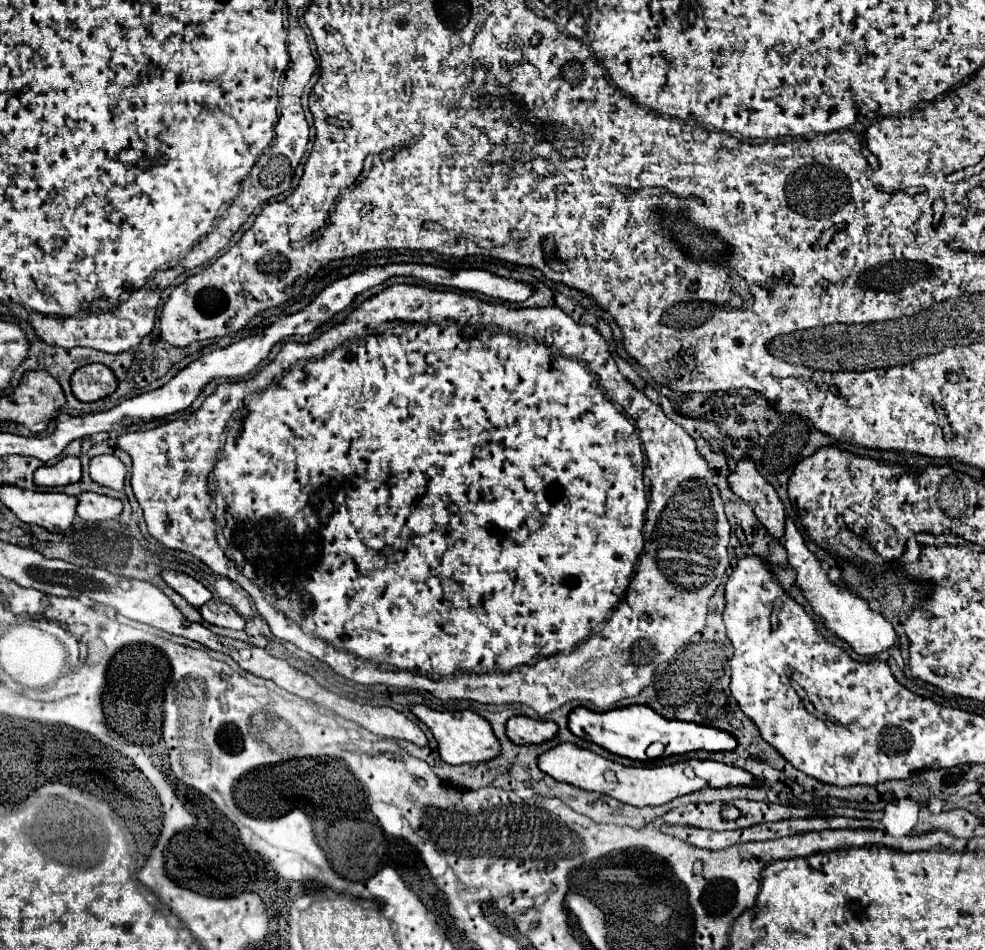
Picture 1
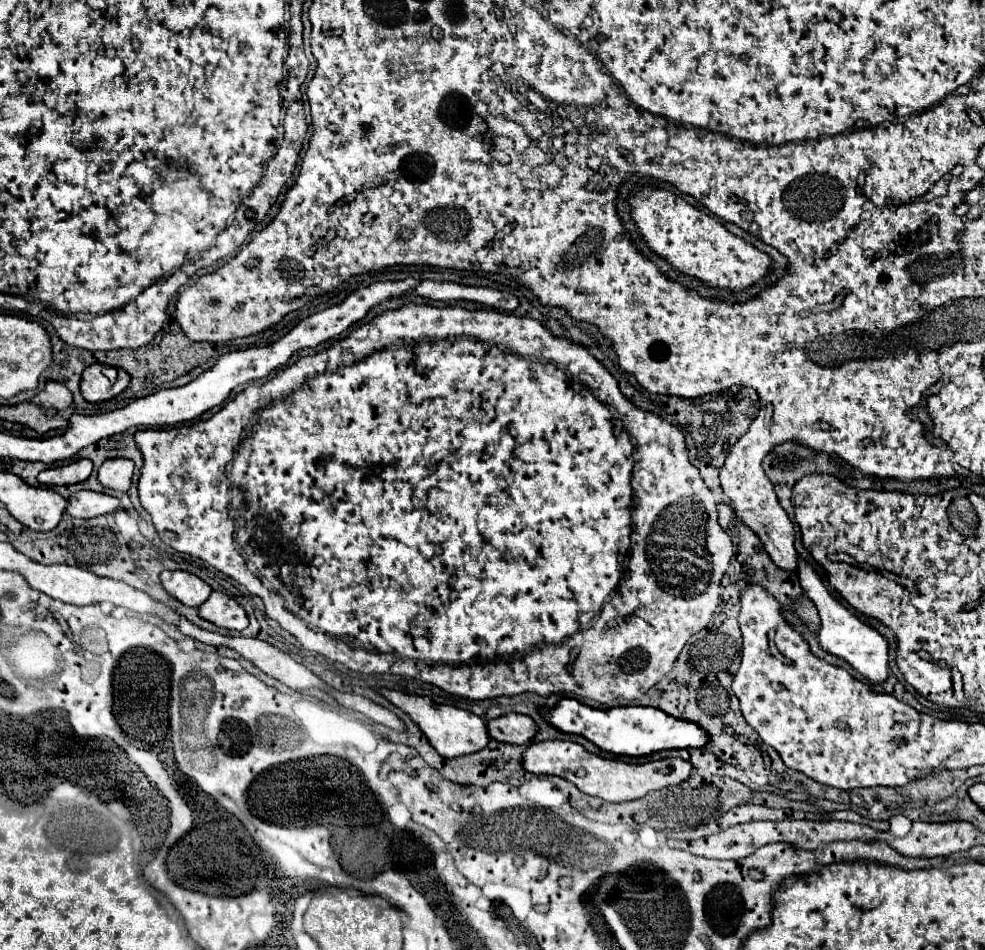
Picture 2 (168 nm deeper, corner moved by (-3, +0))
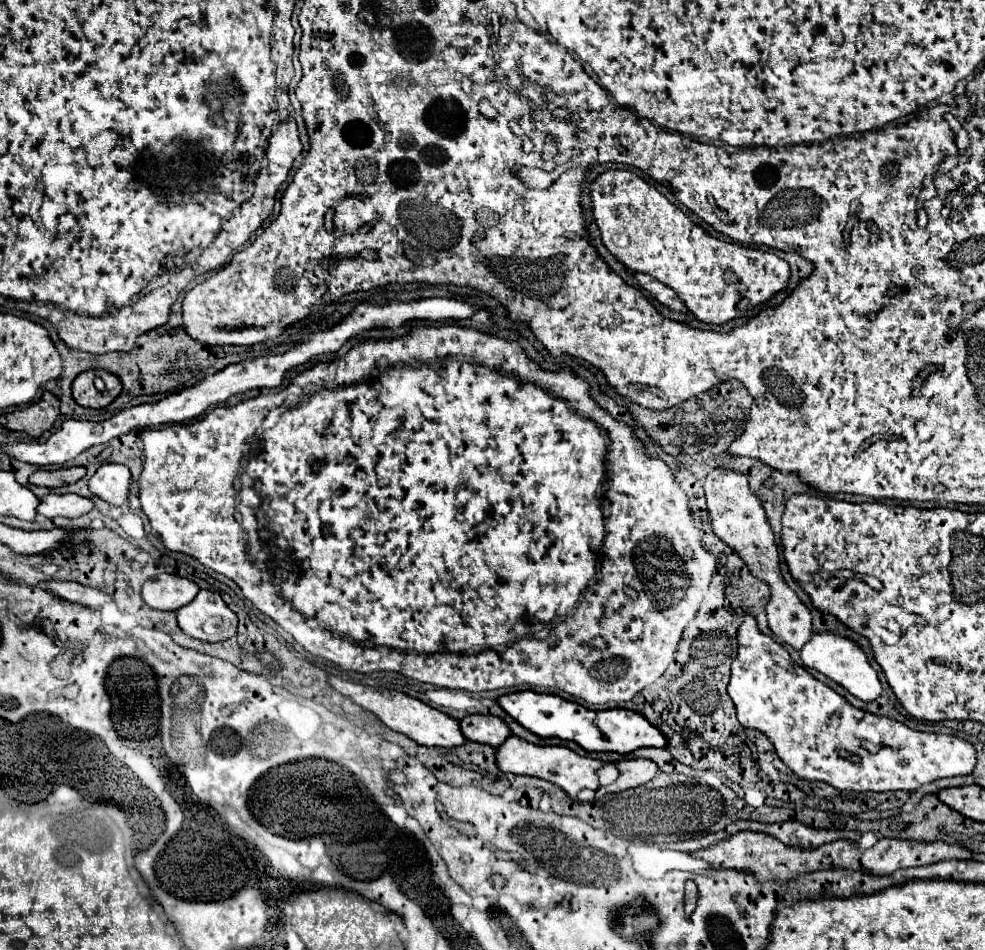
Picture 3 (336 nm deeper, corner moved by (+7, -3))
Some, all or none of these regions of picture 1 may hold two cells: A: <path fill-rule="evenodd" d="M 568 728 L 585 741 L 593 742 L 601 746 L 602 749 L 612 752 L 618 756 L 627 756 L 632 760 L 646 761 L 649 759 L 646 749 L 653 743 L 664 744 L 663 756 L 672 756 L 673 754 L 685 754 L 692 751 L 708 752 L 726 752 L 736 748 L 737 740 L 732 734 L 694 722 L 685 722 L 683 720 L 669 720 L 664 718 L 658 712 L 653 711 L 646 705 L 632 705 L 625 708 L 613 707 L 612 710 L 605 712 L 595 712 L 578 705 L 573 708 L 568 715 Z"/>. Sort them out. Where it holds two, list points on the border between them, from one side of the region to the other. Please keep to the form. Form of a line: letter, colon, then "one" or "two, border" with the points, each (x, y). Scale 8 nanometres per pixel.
A: one

